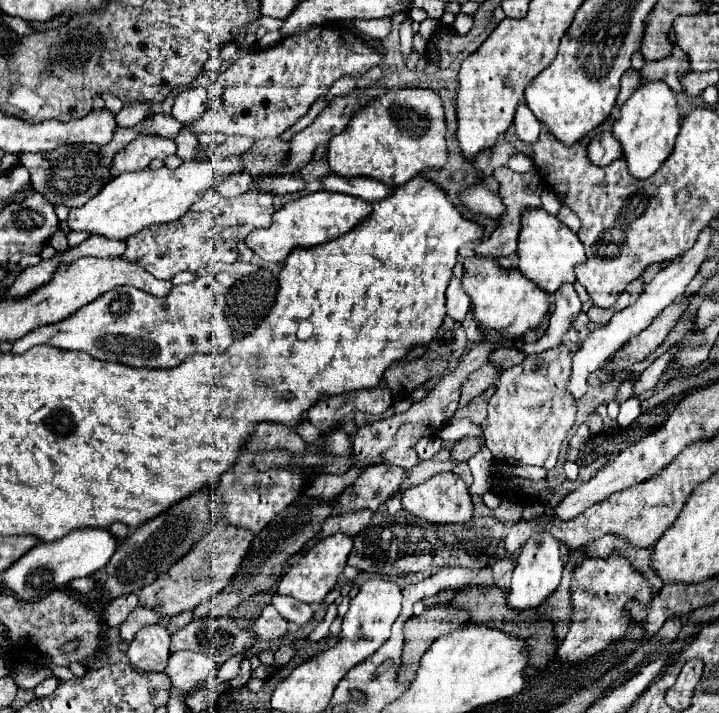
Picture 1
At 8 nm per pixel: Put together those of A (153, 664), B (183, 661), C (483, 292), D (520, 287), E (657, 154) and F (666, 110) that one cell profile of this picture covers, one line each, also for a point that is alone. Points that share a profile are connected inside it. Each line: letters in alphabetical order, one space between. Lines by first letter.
A
B
C D
E F

